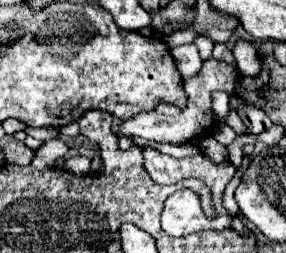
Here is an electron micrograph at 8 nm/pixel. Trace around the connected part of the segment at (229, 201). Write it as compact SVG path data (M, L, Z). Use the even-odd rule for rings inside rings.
M244 155L242 164L240 165L240 167L237 168L237 171L234 177L230 180L230 182L226 186L226 189L223 195L223 205L225 209L228 212L230 212L230 214L232 215L237 215L239 212L239 206L235 201L234 192L238 187L238 185L240 184L241 178L244 172L247 170L249 164L250 164L250 159L246 155Z

